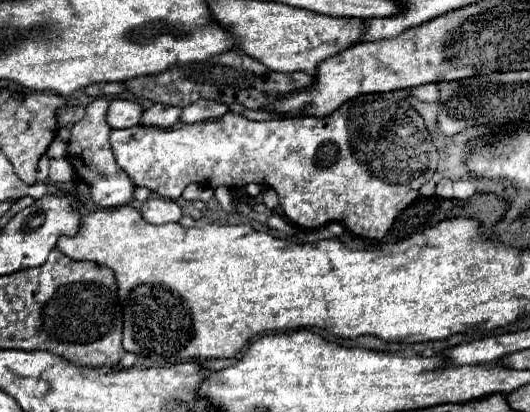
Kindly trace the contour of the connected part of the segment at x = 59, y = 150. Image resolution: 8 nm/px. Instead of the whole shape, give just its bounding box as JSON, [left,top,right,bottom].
[47,140,67,158]

